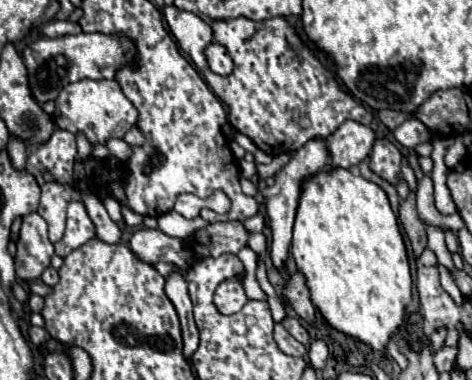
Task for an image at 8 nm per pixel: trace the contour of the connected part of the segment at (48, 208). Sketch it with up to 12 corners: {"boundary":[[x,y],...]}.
{"boundary":[[45,183],[39,215],[49,225],[49,239],[65,229],[65,209],[81,199],[75,185]]}

